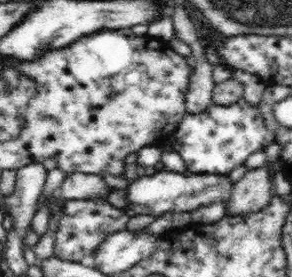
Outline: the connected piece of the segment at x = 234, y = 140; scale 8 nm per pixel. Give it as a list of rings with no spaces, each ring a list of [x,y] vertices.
[[[240,97],[238,102],[228,106],[212,103],[204,112],[199,114],[186,114],[174,132],[175,143],[173,150],[180,154],[186,168],[193,173],[229,174],[244,165],[245,160],[257,150],[264,149],[269,144],[276,142],[276,135],[268,129],[262,117],[259,105],[252,105]]]

